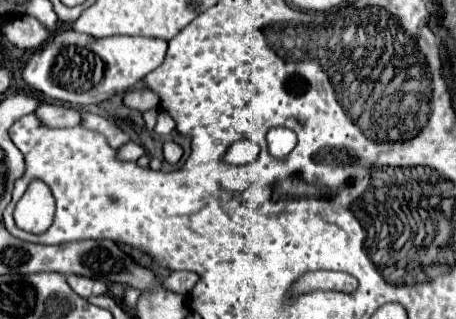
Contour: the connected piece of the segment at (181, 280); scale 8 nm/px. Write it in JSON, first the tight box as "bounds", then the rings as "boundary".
{"bounds":[164,271,198,295],"boundary":[[[174,271],[166,281],[164,281],[164,287],[174,291],[174,293],[180,293],[180,295],[188,295],[192,291],[192,287],[196,285],[198,281],[198,275],[192,273],[192,271]]]}

